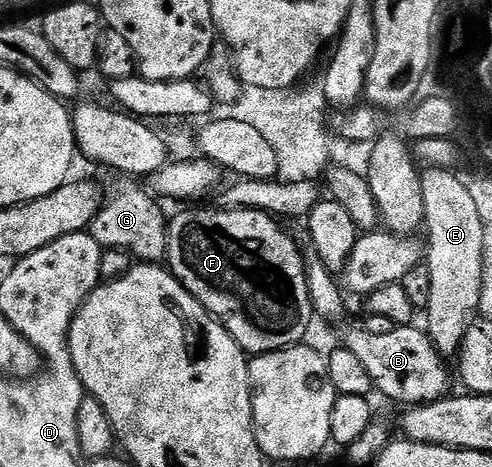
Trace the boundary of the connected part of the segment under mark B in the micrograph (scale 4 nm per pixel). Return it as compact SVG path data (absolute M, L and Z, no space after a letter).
M364 326L349 328L343 346L359 357L371 374L374 389L401 406L430 404L450 395L449 368L446 357L437 352L425 330L417 326L394 326L391 334L367 334Z

